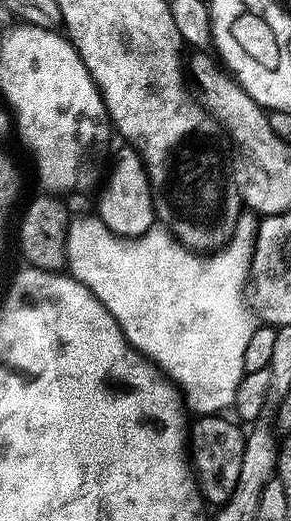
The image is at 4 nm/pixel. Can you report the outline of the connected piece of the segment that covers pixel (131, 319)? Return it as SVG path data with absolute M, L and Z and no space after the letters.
M94 214L84 219L72 218L71 226L67 228L65 267L71 278L89 288L101 305L113 313L132 347L140 355L147 356L178 388L186 406L190 410L192 407L196 416L223 413L226 407L228 410L234 404L237 385L245 374L245 348L249 346L249 337L253 337L257 326L245 302L245 284L249 279L253 250L252 228L236 226L230 243L231 247L224 246L214 253L200 254L176 239L167 229L152 229L137 239L125 239L112 233Z

